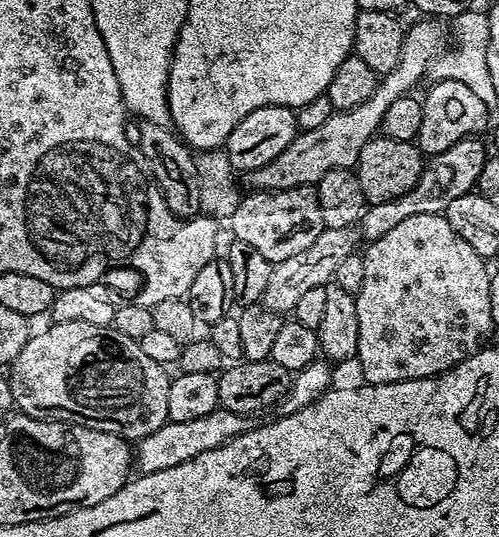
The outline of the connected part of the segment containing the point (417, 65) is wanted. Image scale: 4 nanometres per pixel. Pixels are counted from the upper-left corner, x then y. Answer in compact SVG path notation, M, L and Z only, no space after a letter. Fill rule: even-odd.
M420 18L413 28L409 27L404 33L404 45L402 54L398 58L398 66L394 70L383 73L379 77L374 94L366 98L353 108L341 108L333 111L322 126L305 132L297 131L295 138L278 154L266 162L266 166L258 166L258 170L250 170L246 173L248 188L253 192L277 192L278 190L290 190L291 188L307 188L314 186L330 170L339 168L355 169L358 162L358 154L362 154L362 146L370 142L372 137L380 132L380 123L386 110L397 98L409 95L412 87L421 79L425 79L429 64L443 49L442 38L446 36L446 28L439 19Z

